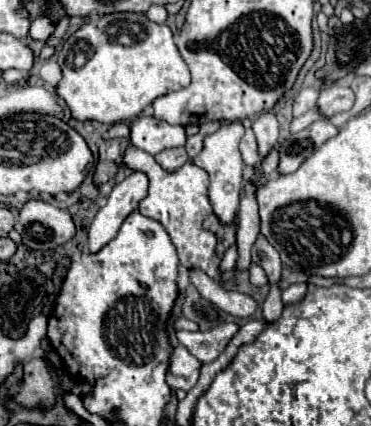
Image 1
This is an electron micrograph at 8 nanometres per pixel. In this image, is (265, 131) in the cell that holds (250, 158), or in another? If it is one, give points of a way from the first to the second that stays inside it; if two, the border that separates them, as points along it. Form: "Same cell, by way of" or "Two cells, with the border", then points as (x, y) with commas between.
Two cells, with the border (252, 129), (257, 139), (260, 161)

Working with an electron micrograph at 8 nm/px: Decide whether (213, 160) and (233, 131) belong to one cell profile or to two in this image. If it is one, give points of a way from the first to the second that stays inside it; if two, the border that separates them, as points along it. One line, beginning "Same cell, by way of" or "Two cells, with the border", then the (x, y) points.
Same cell, by way of (219, 146)

